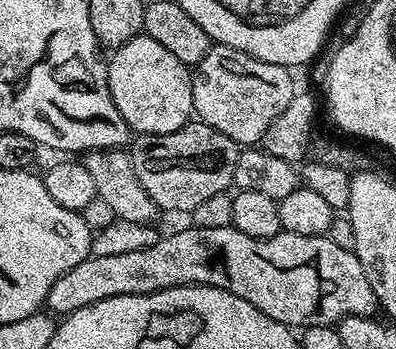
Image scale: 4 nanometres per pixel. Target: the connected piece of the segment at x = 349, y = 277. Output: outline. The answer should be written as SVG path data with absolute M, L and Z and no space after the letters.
M189 225L187 229L165 233L157 242L150 244L150 248L141 248L139 252L121 252L118 256L89 254L82 264L74 264L70 272L54 280L54 288L50 288L48 293L47 313L63 316L74 313L78 308L98 304L98 300L110 300L110 296L153 294L175 286L217 286L229 290L233 296L242 296L246 304L254 304L254 308L270 316L270 320L278 320L289 328L336 326L348 316L377 313L378 303L372 285L356 251L338 248L327 236L298 236L281 232L269 238L251 238L246 236L246 232L238 232L233 225L226 228Z

